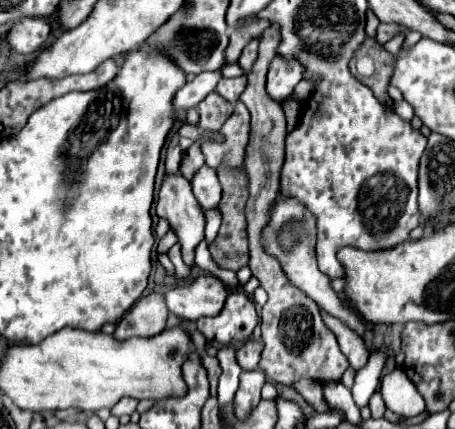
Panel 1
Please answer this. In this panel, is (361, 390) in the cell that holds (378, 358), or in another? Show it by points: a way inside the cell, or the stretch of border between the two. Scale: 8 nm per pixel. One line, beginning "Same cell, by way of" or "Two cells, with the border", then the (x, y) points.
Same cell, by way of (371, 374)

